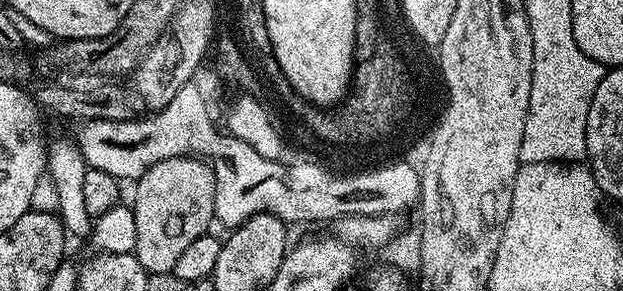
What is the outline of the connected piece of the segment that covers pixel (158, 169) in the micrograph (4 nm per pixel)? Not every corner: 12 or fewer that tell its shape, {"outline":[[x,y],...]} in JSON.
{"outline":[[203,158],[135,179],[136,259],[171,274],[218,201]]}

